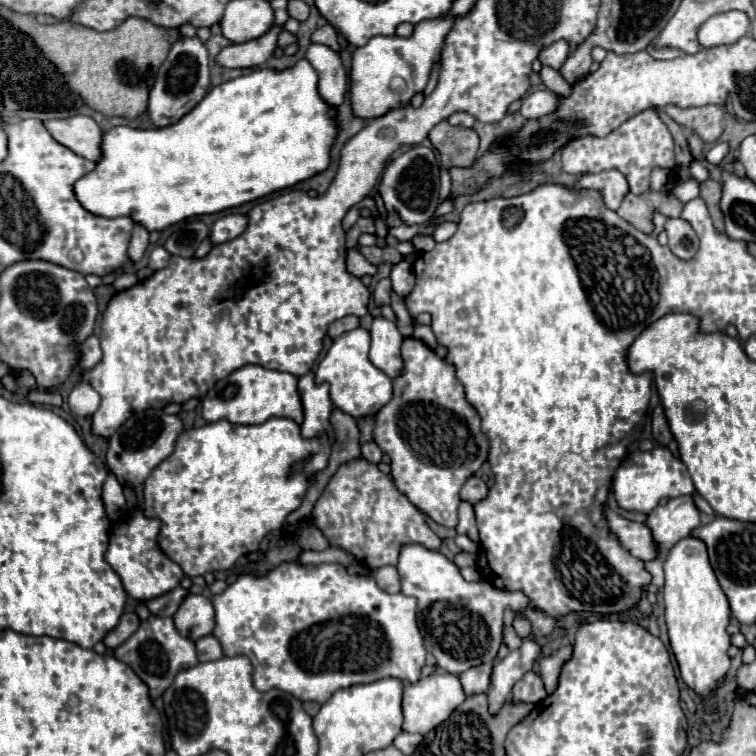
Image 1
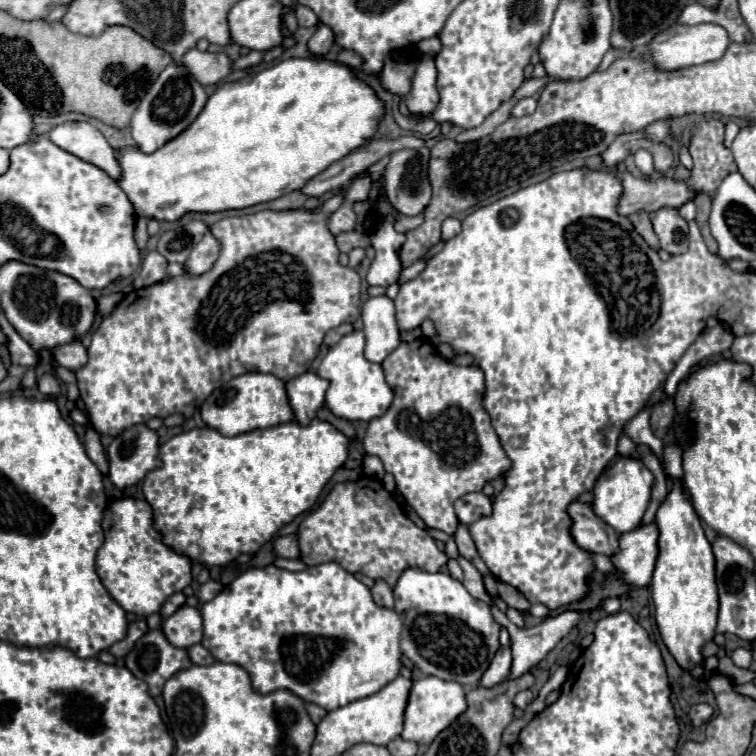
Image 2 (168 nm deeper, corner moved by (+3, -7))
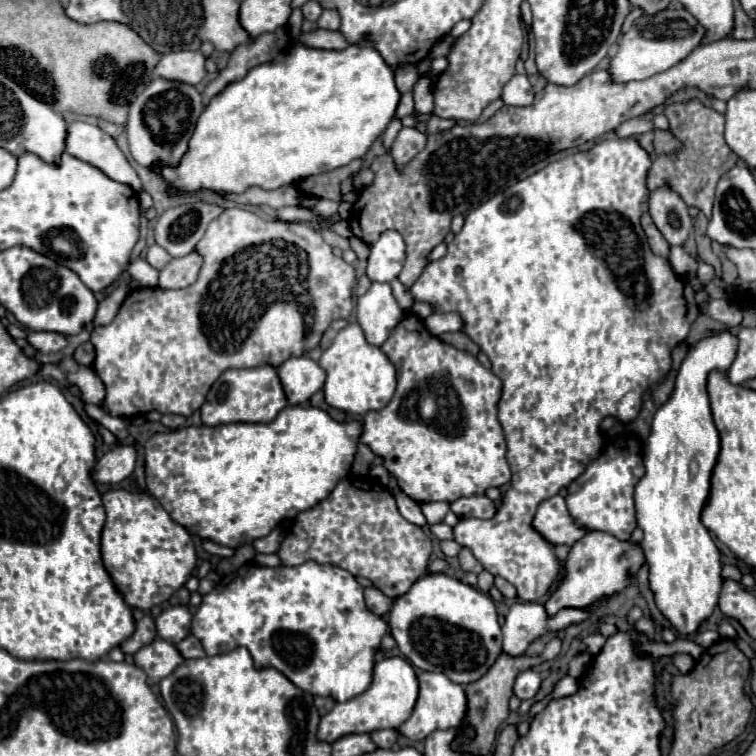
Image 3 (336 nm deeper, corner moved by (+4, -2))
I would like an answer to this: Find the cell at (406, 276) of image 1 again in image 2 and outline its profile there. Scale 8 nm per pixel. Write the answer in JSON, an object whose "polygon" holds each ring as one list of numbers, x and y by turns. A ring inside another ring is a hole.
{"polygon":[[420,259,420,261,416,261,414,265,410,265,410,267,406,267,406,269,402,269,402,273,400,273,400,279,398,279,398,283,402,285,402,283,406,283,406,281,412,281,420,271,424,269,424,261]]}

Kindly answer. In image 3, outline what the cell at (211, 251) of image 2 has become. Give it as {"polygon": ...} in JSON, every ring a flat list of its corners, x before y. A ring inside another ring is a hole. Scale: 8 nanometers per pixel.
{"polygon":[[191,252,183,258,173,258,161,272,159,272,159,288,163,290,179,290,187,288,197,280,201,268,201,256]]}

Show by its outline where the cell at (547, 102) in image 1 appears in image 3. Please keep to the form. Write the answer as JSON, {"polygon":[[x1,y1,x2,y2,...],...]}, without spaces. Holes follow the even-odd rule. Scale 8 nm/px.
{"polygon":[[515,74,503,88,501,94,503,102,509,106,531,106,533,104,533,90,527,80,527,74]]}

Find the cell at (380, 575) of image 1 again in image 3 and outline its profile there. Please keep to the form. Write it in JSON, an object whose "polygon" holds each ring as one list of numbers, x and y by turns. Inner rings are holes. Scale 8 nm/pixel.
{"polygon":[[365,588,365,604,367,604,367,608,373,614,377,614,377,616,387,614,389,608,391,608,391,602,393,600,387,598,381,590,377,590,377,588]]}

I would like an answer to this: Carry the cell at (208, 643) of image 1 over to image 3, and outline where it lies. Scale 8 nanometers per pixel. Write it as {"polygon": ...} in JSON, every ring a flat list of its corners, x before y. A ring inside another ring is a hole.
{"polygon":[[193,634,183,638,183,642,177,642,175,646,177,646,177,650,183,658,203,658,205,656,205,650,203,650,201,642]]}

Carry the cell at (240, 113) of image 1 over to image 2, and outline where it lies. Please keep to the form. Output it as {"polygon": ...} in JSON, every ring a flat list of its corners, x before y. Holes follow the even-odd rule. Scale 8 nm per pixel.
{"polygon":[[292,57,218,87,188,131,170,139,152,155,142,153,138,147,122,147,118,151,122,169,118,185,128,195,136,215,158,221,178,221,186,213,252,207,302,189,308,179,314,179,328,165,364,145,374,135,382,113,382,101,368,85,354,79,350,67,328,59]]}

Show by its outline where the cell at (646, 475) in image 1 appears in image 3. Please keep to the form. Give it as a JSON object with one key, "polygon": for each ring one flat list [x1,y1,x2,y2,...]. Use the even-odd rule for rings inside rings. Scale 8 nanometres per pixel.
{"polygon":[[635,436,613,440,593,462,587,464,587,470,579,478,575,478,575,482,571,482,571,486,567,488,565,502,569,514,579,528,607,532,619,540,631,538,631,532,637,526,633,490,645,474,643,458,637,450,643,450,643,442]]}

